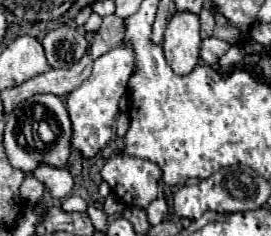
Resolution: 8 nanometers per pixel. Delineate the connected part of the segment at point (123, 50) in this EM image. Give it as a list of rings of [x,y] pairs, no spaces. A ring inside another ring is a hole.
[[[125,44],[109,50],[93,64],[93,74],[67,96],[67,112],[73,124],[71,148],[83,158],[93,158],[111,140],[111,124],[119,114],[119,100],[127,92],[127,80],[133,72],[133,50]]]

